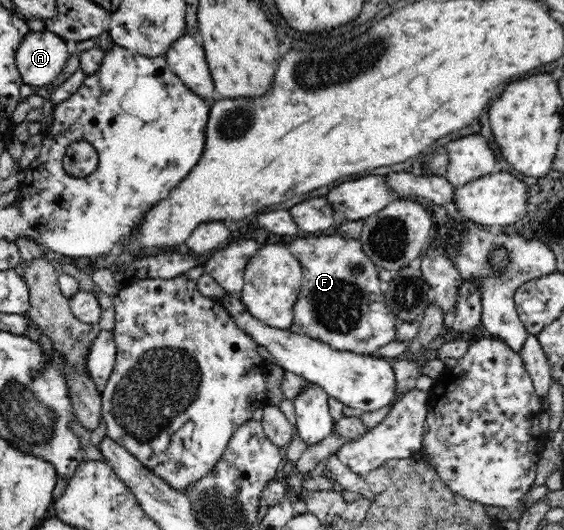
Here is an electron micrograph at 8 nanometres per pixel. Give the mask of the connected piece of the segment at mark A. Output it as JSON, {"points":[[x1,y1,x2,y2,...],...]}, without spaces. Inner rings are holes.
{"points":[[30,30,16,51,17,69,30,87,50,85,66,66,72,46,58,35]]}

